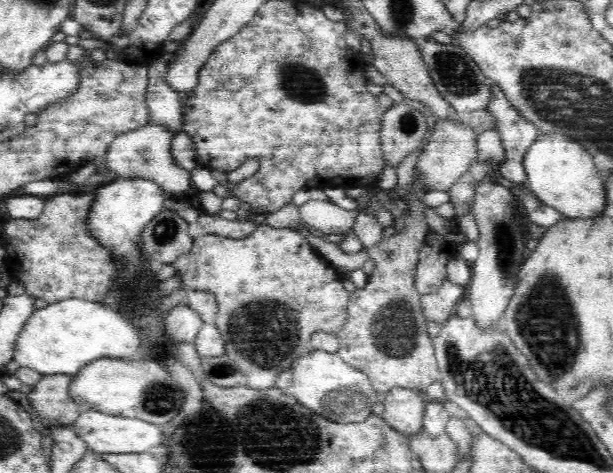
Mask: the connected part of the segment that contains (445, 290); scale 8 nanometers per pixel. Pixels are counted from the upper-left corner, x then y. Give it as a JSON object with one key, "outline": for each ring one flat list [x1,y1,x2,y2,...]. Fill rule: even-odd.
{"outline":[[448,279,441,283,437,293,420,295,422,311,427,323,446,323,457,310,457,303,467,295,465,286,457,285]]}

